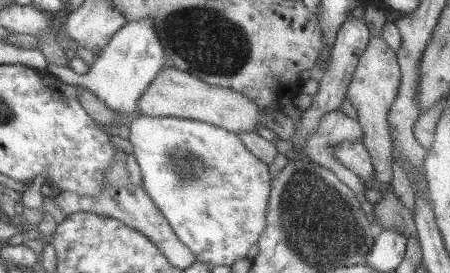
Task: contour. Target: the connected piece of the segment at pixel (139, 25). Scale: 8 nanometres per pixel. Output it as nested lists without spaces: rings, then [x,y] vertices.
[[[147,17],[140,21],[128,21],[111,37],[102,51],[95,55],[95,60],[86,73],[79,74],[68,69],[68,85],[86,88],[110,111],[128,116],[138,109],[139,97],[156,77],[158,70],[164,67],[167,58]]]

